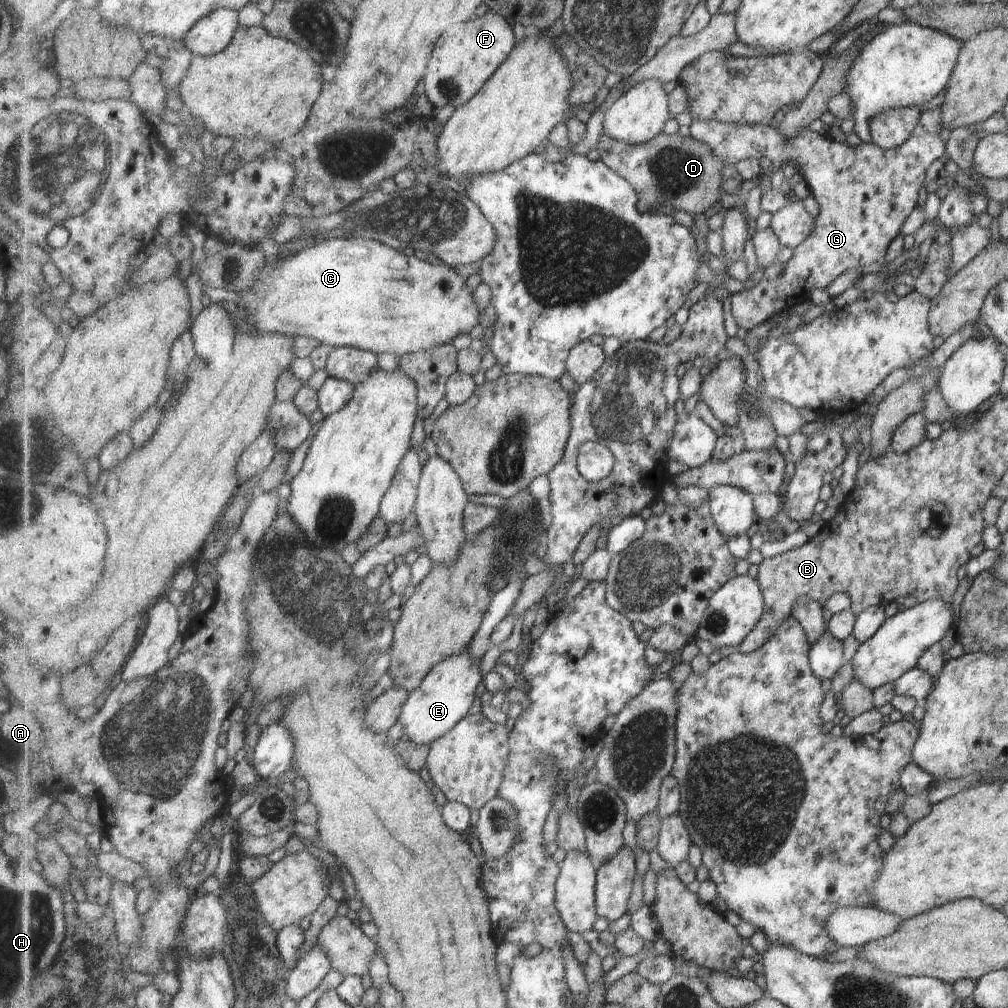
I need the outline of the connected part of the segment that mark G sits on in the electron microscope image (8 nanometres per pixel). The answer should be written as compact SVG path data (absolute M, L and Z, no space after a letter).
M940 107L923 112L918 116L914 129L905 142L889 150L883 150L873 142L862 143L855 148L847 144L837 144L832 138L824 137L817 131L811 131L805 127L793 138L786 137L777 125L762 124L735 124L723 121L693 121L689 126L690 134L694 139L707 143L719 160L732 166L737 166L748 158L767 158L772 162L772 169L779 168L783 164L793 165L803 175L807 182L811 196L819 204L819 212L815 217L814 232L796 249L788 260L784 271L774 279L761 280L757 285L747 284L734 297L734 312L737 325L751 330L759 324L763 324L775 316L775 314L787 312L789 306L801 304L810 300L811 291L815 288L825 288L831 284L841 272L847 268L867 266L873 262L885 265L884 256L887 246L897 234L909 213L916 207L917 191L923 184L925 169L937 160L944 152L944 144L937 136L940 126Z

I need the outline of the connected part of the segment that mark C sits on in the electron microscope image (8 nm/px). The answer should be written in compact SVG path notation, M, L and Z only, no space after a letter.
M359 237L330 238L314 247L303 249L296 255L289 255L285 259L274 258L266 264L264 271L258 278L253 291L239 295L243 313L246 309L246 322L257 327L264 333L277 333L292 337L311 337L318 340L323 345L333 345L334 347L355 347L364 351L371 351L375 354L387 352L401 358L404 354L418 353L449 345L459 334L469 334L478 323L481 322L483 312L479 312L475 300L473 300L473 290L467 286L467 278L455 272L454 267L447 264L435 265L427 261L419 260L413 255L407 256L403 251L391 248L389 245L373 239L360 239Z

